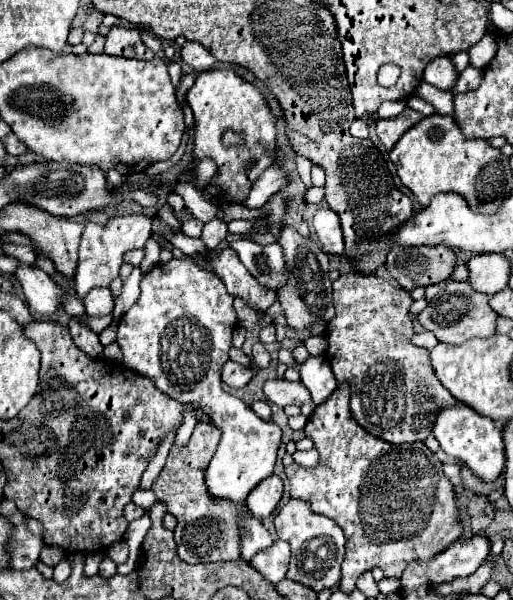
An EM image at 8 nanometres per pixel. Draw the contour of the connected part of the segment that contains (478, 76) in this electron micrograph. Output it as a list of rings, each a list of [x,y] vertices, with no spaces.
[[[467,66],[467,68],[461,72],[461,76],[459,76],[459,80],[457,80],[453,92],[457,94],[457,92],[469,92],[469,90],[475,90],[475,88],[479,88],[479,82],[481,82],[481,80],[483,80],[483,72],[481,72],[479,68]]]

